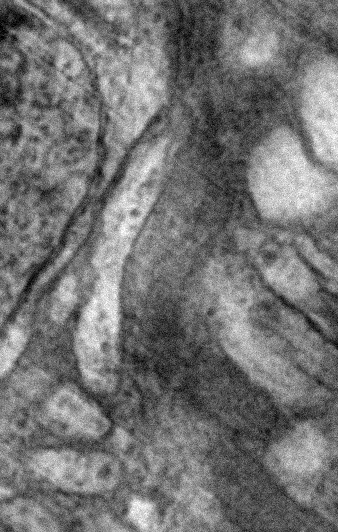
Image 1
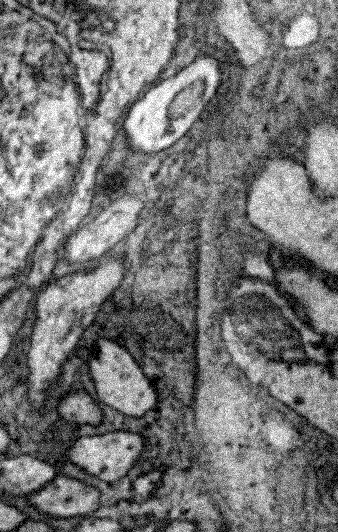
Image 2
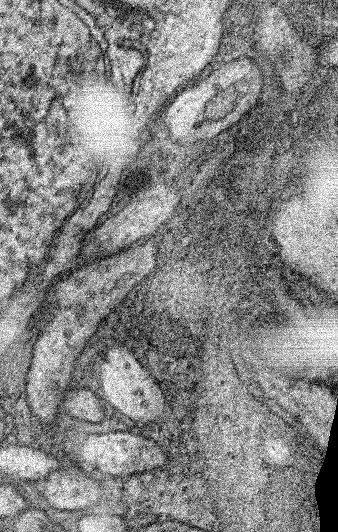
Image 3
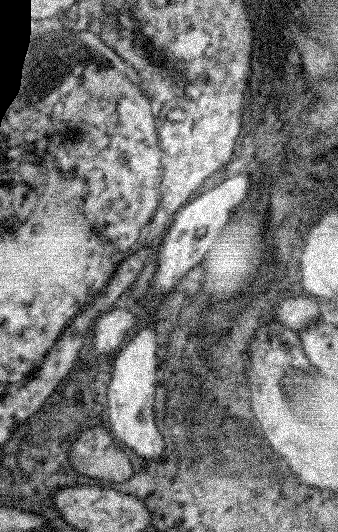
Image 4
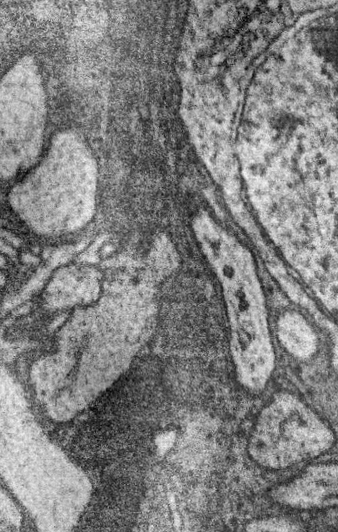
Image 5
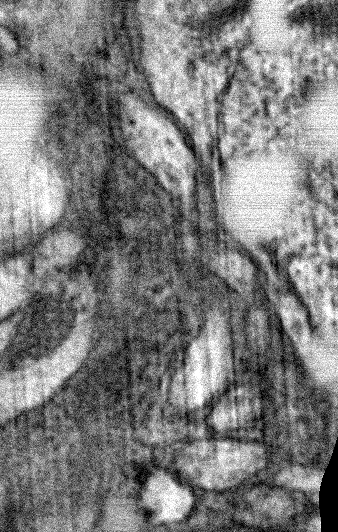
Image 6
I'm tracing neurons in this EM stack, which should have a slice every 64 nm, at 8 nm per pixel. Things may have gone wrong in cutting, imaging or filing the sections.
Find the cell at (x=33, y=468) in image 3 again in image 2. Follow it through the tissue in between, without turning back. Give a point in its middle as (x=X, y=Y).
(x=21, y=475)

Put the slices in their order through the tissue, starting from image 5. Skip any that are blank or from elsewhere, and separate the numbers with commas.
5, 1, 4, 6, 2, 3

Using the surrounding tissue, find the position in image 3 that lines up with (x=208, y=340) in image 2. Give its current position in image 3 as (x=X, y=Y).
(x=214, y=348)

